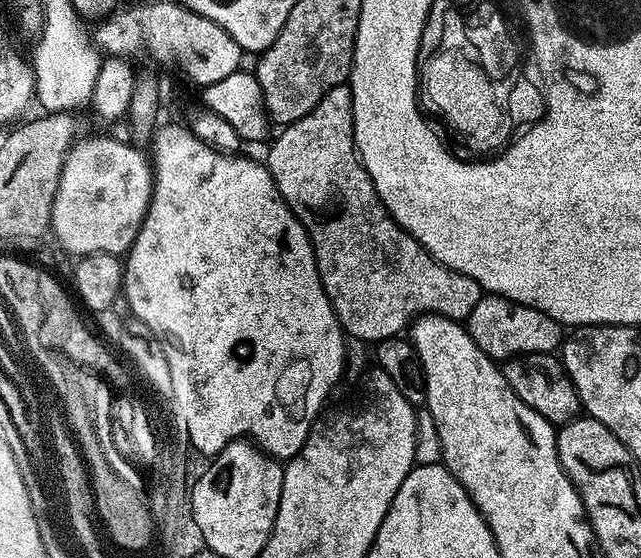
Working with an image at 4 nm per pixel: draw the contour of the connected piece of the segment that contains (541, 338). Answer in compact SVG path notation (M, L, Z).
M491 294L481 295L478 306L470 310L466 327L477 346L497 362L507 362L530 354L552 354L562 344L562 325L557 320L542 314L542 310L534 310L530 306L522 306L513 300Z

